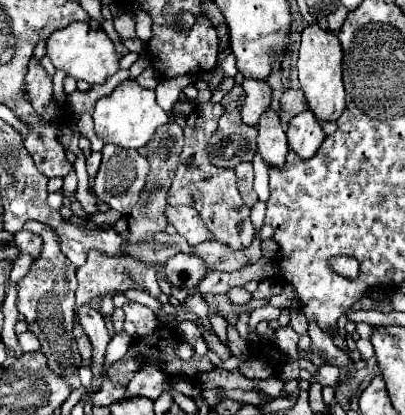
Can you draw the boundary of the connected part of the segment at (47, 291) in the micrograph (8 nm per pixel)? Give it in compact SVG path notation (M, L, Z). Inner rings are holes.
M28 221L25 230L31 231L43 237L43 251L41 257L31 265L29 273L17 283L17 309L25 317L25 323L29 331L37 335L41 341L41 353L49 359L49 369L55 373L61 373L63 379L79 387L79 367L81 367L81 355L77 351L77 341L73 337L73 317L75 317L75 289L77 289L77 279L75 279L75 267L61 255L57 247L57 235L53 235L46 225L38 221Z

